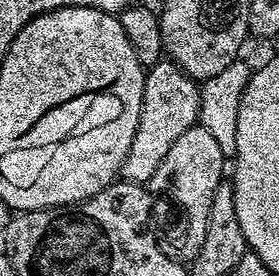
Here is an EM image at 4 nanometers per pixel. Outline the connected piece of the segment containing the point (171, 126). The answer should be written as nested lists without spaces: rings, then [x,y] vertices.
[[[169,57],[145,68],[145,73],[146,88],[140,109],[140,125],[136,129],[136,137],[132,137],[132,149],[120,172],[123,180],[143,185],[149,184],[156,169],[160,169],[160,161],[164,161],[168,149],[172,149],[172,144],[189,127],[198,123],[200,109],[199,84],[189,75],[185,75]]]

